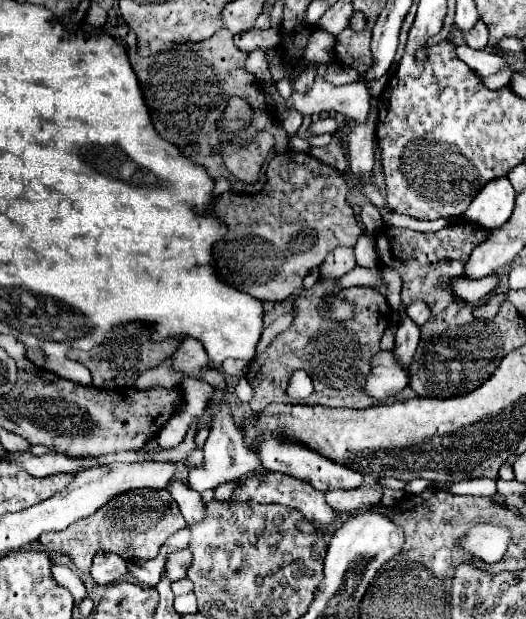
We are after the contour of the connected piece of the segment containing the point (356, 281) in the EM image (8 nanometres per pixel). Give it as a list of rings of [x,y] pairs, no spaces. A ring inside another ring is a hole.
[[[355,267],[355,269],[351,269],[349,273],[345,273],[345,275],[335,283],[337,289],[345,289],[345,287],[353,287],[353,285],[371,285],[371,287],[379,289],[383,295],[387,293],[387,291],[385,291],[385,283],[383,283],[383,279],[381,279],[381,273],[377,273],[375,269]]]

